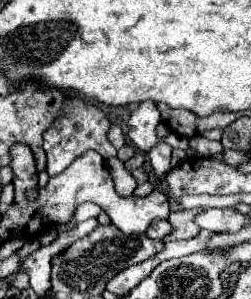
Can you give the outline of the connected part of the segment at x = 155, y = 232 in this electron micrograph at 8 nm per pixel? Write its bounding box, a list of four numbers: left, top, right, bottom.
[146,222,172,240]

